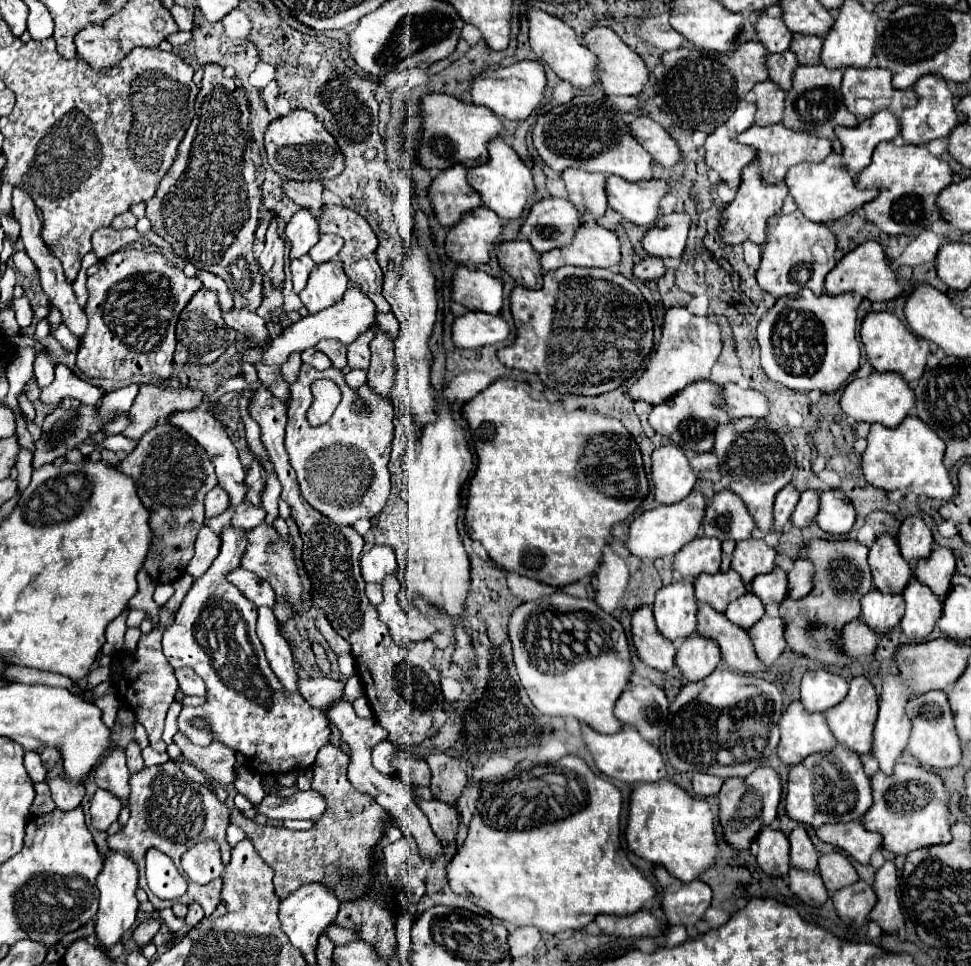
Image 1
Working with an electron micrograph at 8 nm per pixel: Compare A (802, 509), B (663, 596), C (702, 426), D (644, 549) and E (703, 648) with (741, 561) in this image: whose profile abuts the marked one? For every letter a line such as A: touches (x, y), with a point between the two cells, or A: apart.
A: apart
B: apart
C: apart
D: apart
E: apart

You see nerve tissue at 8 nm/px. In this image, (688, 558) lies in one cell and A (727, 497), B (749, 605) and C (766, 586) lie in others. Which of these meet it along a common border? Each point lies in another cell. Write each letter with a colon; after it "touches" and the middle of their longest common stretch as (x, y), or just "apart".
A: touches (711, 537)
B: apart
C: apart

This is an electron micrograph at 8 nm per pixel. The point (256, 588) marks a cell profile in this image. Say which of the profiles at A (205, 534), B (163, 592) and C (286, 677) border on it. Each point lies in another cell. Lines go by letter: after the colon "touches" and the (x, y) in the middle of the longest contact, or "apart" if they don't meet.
A: apart
B: apart
C: touches (265, 606)

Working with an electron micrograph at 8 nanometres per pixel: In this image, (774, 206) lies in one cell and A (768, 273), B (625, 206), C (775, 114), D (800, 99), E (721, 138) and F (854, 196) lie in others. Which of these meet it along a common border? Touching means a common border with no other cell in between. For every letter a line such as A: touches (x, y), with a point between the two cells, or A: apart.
A: touches (766, 226)
B: apart
C: apart
D: apart
E: touches (740, 174)
F: touches (787, 187)

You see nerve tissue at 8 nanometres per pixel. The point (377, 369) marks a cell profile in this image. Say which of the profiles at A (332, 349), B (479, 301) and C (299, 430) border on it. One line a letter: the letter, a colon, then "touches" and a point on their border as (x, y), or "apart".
A: apart
B: apart
C: touches (377, 391)

